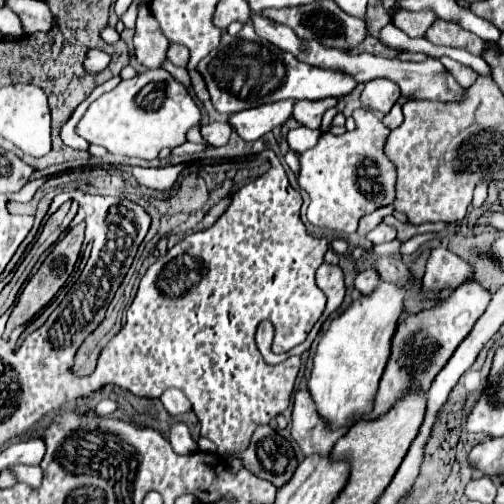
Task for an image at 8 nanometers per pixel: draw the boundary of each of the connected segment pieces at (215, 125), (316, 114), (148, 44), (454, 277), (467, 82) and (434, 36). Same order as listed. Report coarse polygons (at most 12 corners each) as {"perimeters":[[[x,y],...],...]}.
{"perimeters":[[[212,122],[200,134],[212,146],[224,146],[232,128],[228,122]],[[336,98],[294,104],[292,116],[308,128],[318,128]],[[138,8],[134,50],[146,68],[160,68],[170,42],[150,8]],[[446,248],[430,252],[424,290],[446,298],[472,268]],[[442,56],[440,62],[462,88],[478,78],[472,68]],[[436,18],[426,40],[436,46],[464,48],[474,56],[490,48],[480,36]]]}

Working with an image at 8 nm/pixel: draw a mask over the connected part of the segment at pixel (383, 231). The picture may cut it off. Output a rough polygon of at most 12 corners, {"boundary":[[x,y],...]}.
{"boundary":[[378,224],[368,236],[374,244],[396,238],[396,228]]}

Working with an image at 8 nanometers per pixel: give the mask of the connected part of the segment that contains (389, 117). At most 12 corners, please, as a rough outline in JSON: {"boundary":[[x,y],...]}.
{"boundary":[[394,104],[392,110],[384,116],[388,128],[402,124],[400,104]]}

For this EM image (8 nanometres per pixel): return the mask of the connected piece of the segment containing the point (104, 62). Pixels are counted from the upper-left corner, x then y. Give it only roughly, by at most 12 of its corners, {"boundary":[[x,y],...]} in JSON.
{"boundary":[[101,50],[86,56],[86,70],[96,74],[110,63],[110,56]]}

